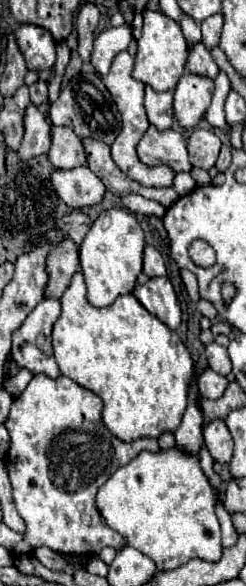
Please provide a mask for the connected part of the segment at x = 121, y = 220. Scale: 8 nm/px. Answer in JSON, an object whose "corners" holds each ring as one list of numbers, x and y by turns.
{"corners":[[106,209,92,223,80,245,80,265,88,287,88,301,94,307,108,307,120,295,132,293,136,277,142,271,144,231,128,209]]}

